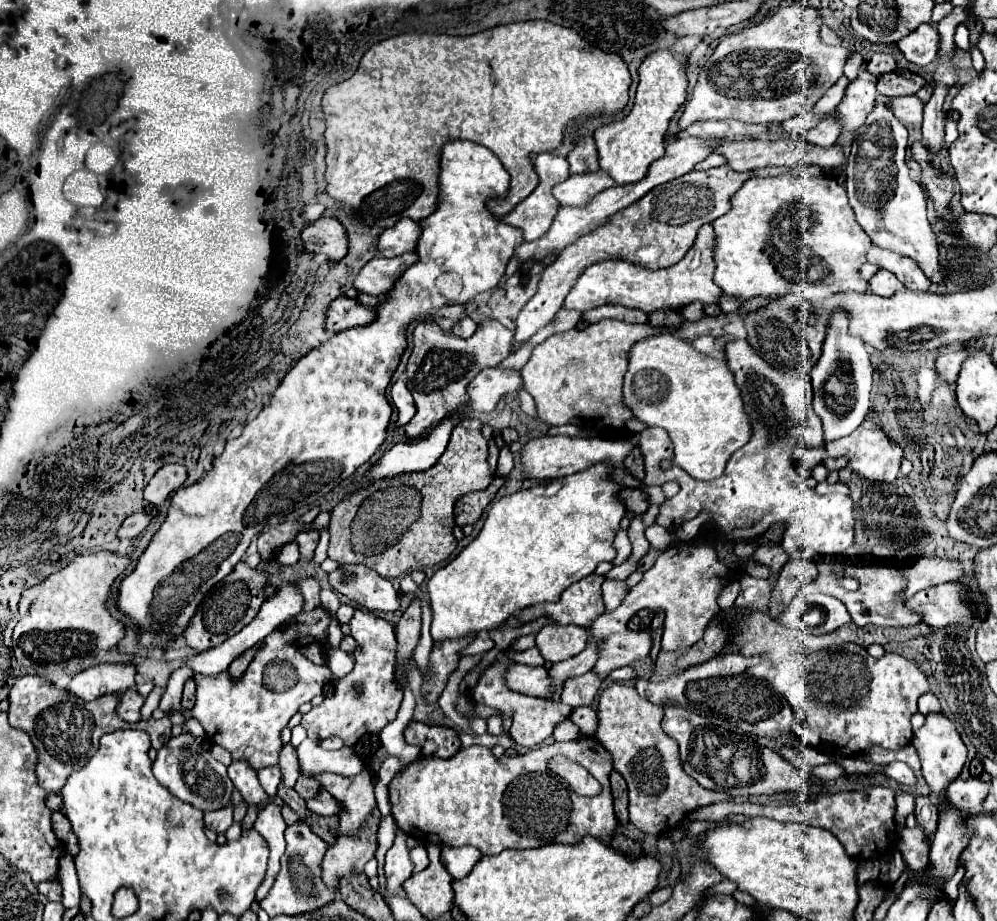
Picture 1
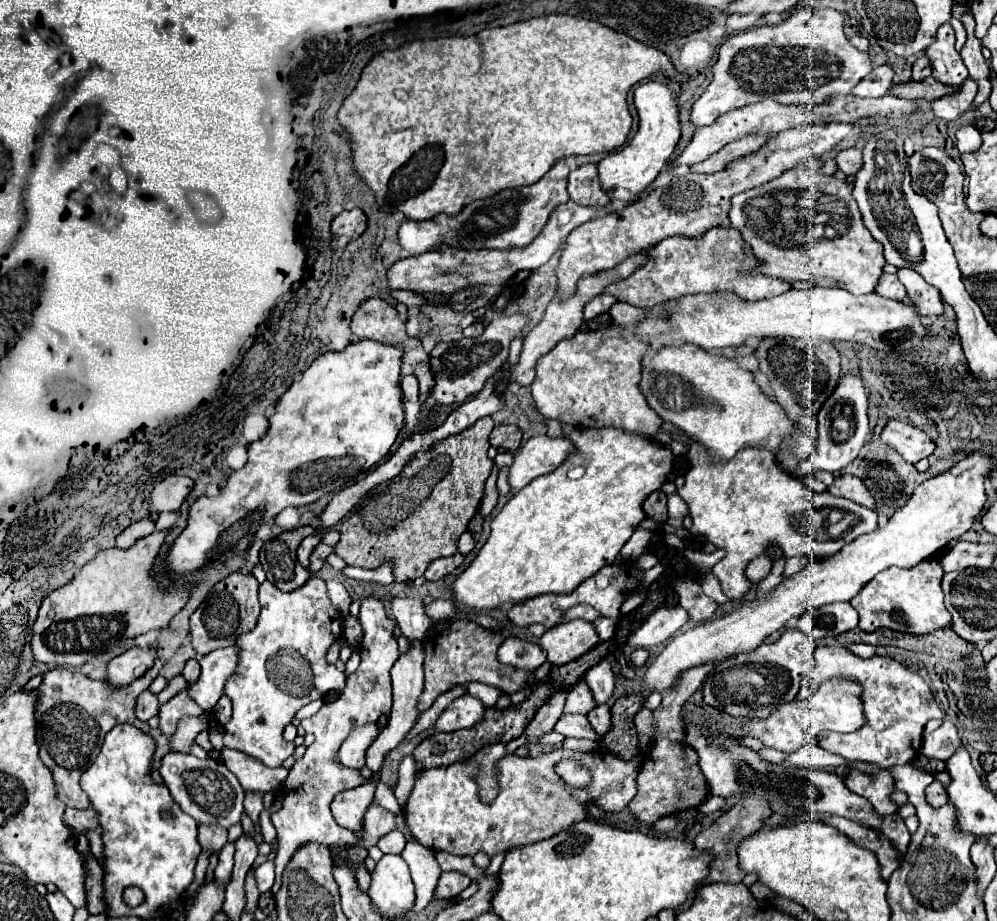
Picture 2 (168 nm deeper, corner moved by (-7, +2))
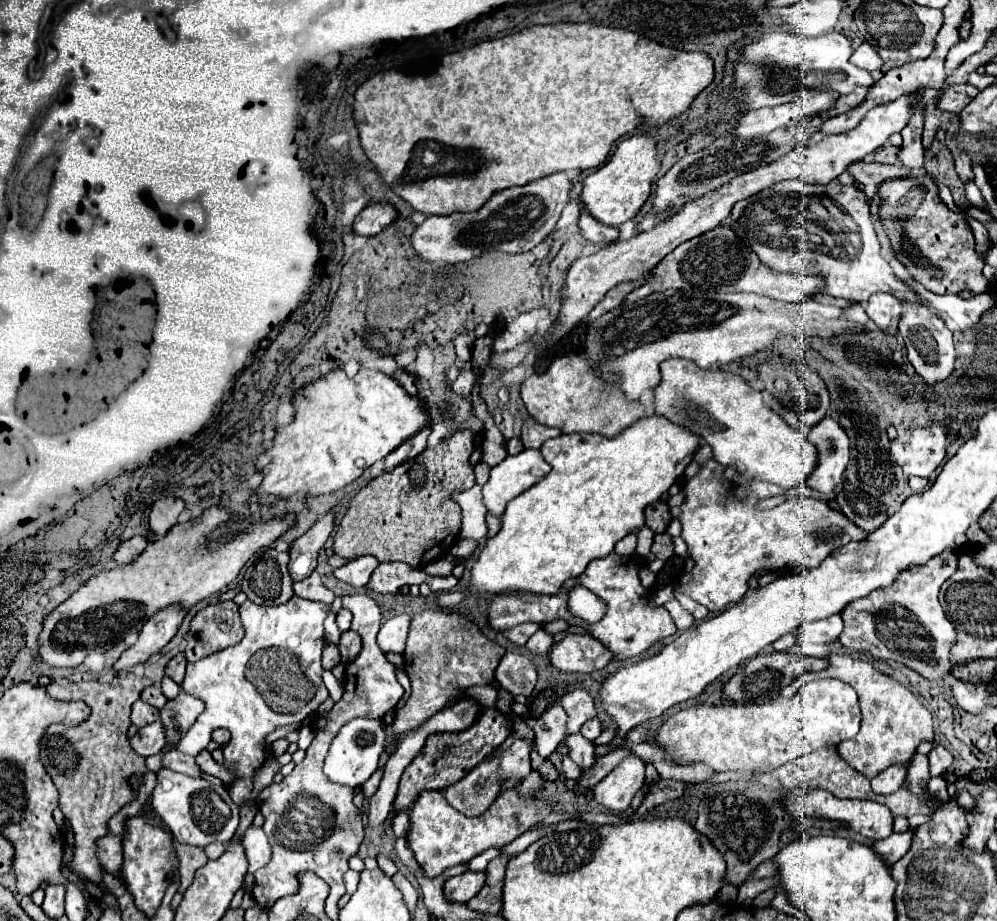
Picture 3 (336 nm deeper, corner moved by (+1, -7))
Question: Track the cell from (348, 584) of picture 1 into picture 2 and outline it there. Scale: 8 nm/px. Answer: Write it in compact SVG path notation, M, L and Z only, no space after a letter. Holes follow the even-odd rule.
M391 597L393 617L401 627L401 633L407 639L423 639L427 629L431 629L433 621L425 613L425 605L421 599L409 597Z

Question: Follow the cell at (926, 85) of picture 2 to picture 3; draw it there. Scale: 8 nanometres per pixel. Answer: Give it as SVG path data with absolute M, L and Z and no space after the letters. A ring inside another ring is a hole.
M959 84L959 86L949 86L947 90L943 90L937 108L941 112L949 110L949 112L961 112L975 96L979 94L979 90L971 84Z

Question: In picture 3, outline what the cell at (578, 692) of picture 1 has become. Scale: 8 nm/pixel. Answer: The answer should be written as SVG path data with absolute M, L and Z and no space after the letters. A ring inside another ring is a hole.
M559 702L551 704L539 718L533 720L535 748L541 758L547 758L555 750L555 746L561 742L565 734L565 722L567 722L567 714L559 706Z

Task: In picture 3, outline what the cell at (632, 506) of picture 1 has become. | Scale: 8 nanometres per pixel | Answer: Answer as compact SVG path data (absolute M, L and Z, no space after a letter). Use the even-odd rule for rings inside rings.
M659 500L645 508L645 526L649 526L653 532L657 532L657 534L665 532L669 522L671 522L671 512L665 502Z

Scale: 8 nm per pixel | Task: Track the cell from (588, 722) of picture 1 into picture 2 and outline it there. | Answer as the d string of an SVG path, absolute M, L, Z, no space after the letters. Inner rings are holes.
M597 705L595 709L591 709L591 713L587 713L587 719L591 723L591 727L595 729L597 737L603 739L607 735L607 731L611 729L611 713L609 713L609 705Z

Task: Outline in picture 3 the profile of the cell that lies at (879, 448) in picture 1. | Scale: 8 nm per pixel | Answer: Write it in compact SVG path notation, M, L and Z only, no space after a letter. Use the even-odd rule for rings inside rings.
M932 425L928 428L913 428L913 430L907 430L903 436L899 436L895 442L891 442L891 454L895 456L897 464L903 468L903 472L907 476L929 478L946 456L946 439L949 435L950 431L946 427L938 425Z

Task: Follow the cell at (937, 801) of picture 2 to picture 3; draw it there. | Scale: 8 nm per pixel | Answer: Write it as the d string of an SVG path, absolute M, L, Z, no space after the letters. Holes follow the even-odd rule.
M939 776L939 778L931 778L931 780L929 780L929 784L927 784L927 788L929 788L929 792L931 792L933 796L941 798L943 802L947 802L947 800L949 800L945 778L941 778L941 776Z

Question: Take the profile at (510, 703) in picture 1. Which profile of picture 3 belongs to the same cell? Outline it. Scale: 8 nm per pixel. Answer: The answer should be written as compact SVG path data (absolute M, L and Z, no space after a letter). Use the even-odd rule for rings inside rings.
M573 734L567 738L565 742L569 746L569 754L571 754L571 760L581 766L581 770L587 770L587 768L593 768L595 766L595 746L591 740L583 738L581 734Z

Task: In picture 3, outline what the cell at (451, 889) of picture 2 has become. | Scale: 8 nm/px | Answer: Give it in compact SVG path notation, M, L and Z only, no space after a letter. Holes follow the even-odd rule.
M467 870L445 882L445 896L451 902L469 902L483 888L483 882L485 882L485 872Z

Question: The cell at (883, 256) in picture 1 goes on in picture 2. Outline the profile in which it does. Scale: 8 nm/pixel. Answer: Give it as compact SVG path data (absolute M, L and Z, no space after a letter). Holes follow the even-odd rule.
M903 267L897 271L897 277L905 285L909 299L913 301L919 313L923 315L941 315L943 313L941 293L935 287L931 287L929 283L925 283L925 279L919 273Z

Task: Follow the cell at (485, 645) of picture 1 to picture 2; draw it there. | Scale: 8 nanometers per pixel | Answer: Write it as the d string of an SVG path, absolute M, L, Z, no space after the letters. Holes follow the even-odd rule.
M507 637L499 647L499 661L517 669L537 669L545 663L545 653L539 645L519 637Z

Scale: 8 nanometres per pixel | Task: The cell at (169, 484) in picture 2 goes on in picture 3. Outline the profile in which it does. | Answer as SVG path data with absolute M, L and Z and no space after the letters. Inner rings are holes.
M159 498L153 504L151 516L149 516L151 532L157 538L163 538L167 534L167 530L177 524L177 518L183 512L183 508L185 506L183 506L183 500L181 498Z

